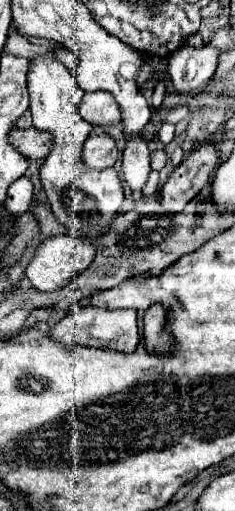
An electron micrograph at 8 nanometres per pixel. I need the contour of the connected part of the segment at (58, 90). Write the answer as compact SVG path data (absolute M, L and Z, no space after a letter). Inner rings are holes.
M47 51L35 59L29 59L27 87L29 87L29 97L31 97L33 127L53 133L53 149L41 167L41 183L47 193L49 207L55 219L65 227L65 231L71 235L77 235L77 231L81 229L79 215L85 213L81 209L81 203L85 199L93 199L99 211L103 211L105 215L113 215L125 199L123 185L115 169L89 171L81 165L81 145L85 143L91 131L91 125L83 121L83 117L79 115L79 101L85 93L77 85L67 65L55 59L53 51Z

